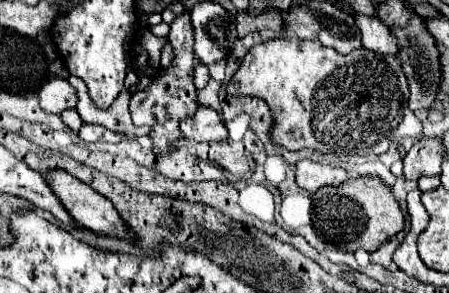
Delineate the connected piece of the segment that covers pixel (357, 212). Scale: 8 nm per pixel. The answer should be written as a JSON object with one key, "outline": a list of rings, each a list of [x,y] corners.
{"outline":[[[368,176],[318,190],[312,196],[312,226],[324,242],[332,242],[344,252],[358,248],[374,252],[404,228],[404,214],[390,188],[380,178]]]}

